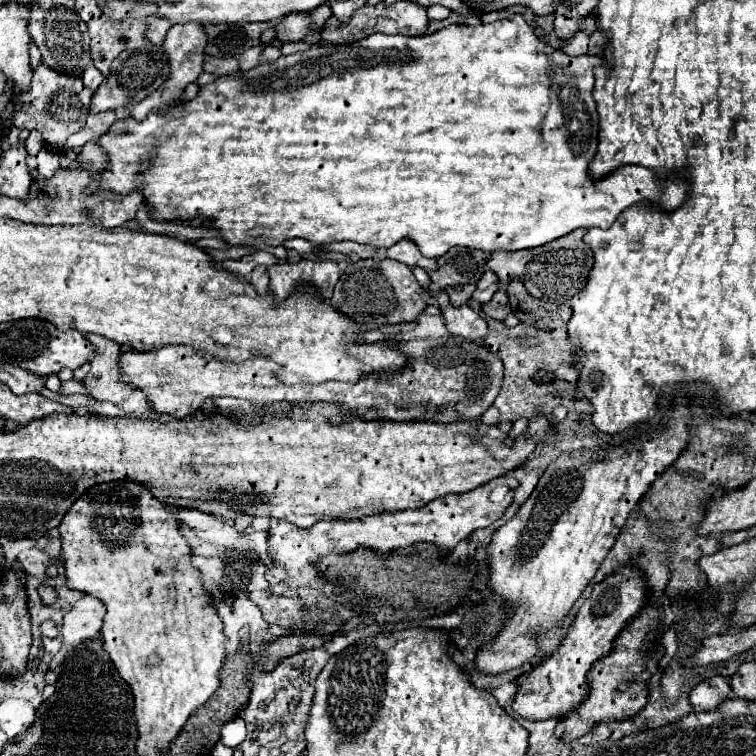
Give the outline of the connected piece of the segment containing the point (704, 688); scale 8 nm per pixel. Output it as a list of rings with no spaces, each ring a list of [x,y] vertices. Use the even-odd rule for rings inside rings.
[[[716,675],[708,681],[698,683],[690,693],[690,703],[694,703],[696,711],[716,711],[726,699],[730,699],[732,689],[728,685],[728,679],[722,675]]]

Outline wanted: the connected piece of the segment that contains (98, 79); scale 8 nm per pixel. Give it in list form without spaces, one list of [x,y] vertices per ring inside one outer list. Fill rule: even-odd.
[[[90,65],[90,67],[86,67],[86,73],[82,75],[82,81],[84,81],[84,85],[86,85],[88,89],[96,91],[96,89],[100,87],[100,83],[104,81],[104,77],[98,73],[98,69],[96,69],[94,65]]]

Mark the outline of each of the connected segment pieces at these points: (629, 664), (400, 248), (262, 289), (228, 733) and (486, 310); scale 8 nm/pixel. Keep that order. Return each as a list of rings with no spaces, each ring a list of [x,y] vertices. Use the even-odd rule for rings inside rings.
[[[644,607],[640,611],[640,615],[620,633],[620,637],[616,639],[616,649],[594,663],[594,667],[590,669],[590,675],[588,675],[590,695],[588,695],[586,703],[582,703],[582,707],[578,707],[578,711],[570,711],[570,715],[566,715],[562,719],[564,725],[566,725],[562,741],[568,743],[568,741],[574,741],[574,739],[580,739],[588,731],[592,731],[592,727],[596,727],[598,723],[624,721],[624,719],[638,715],[638,711],[646,705],[648,679],[658,671],[658,659],[664,653],[662,647],[654,645],[654,655],[648,657],[648,661],[646,661],[646,655],[644,655],[644,651],[652,647],[654,633],[660,631],[660,619],[662,617],[656,609]]]
[[[410,239],[398,241],[394,247],[386,249],[386,253],[388,253],[390,259],[396,259],[396,261],[400,261],[400,263],[406,263],[408,267],[416,267],[416,265],[418,265],[418,267],[422,267],[422,269],[426,269],[426,271],[434,271],[434,267],[436,267],[436,259],[424,257],[424,255],[418,251],[416,243],[410,241]]]
[[[258,265],[252,273],[250,273],[250,285],[256,289],[258,295],[268,293],[268,275],[266,275],[266,265]]]
[[[236,717],[232,721],[228,721],[224,727],[222,727],[222,737],[220,741],[226,745],[226,747],[238,747],[246,737],[246,725],[244,725],[244,719],[242,717]]]
[[[498,289],[498,291],[494,293],[494,297],[490,299],[490,303],[484,303],[480,309],[482,309],[482,313],[484,313],[486,317],[500,319],[500,321],[506,319],[506,317],[512,313],[510,303],[508,303],[508,295],[506,295],[504,289]]]

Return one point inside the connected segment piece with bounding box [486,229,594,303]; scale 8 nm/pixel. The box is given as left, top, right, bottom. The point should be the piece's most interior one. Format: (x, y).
(558, 270)

